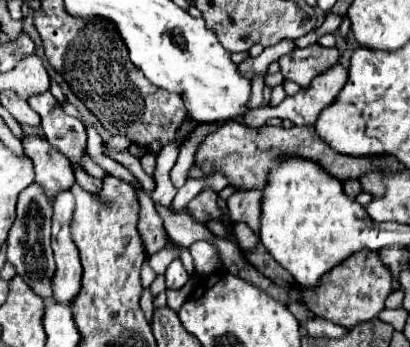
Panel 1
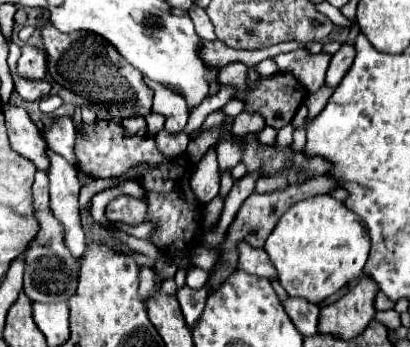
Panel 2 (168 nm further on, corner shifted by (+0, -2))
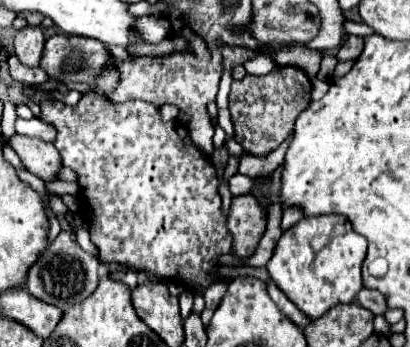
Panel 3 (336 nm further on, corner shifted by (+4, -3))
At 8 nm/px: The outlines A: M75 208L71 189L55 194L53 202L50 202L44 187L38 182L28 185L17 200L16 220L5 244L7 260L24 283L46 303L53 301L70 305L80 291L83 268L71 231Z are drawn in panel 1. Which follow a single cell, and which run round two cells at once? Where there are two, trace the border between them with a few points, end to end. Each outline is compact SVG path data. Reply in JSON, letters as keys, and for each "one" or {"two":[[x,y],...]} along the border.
{"A":{"two":[[53,202],[52,215],[50,217],[50,245],[56,271],[52,278],[52,300]]}}

